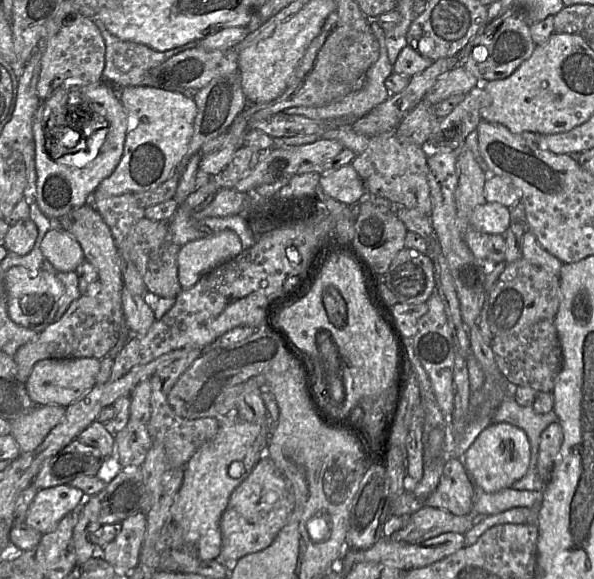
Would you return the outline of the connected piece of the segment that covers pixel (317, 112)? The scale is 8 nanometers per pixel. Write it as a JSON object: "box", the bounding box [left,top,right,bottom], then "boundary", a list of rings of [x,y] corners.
{"box":[282,20,393,120],"boundary":[[[371,20],[370,24],[378,41],[379,54],[377,60],[371,65],[371,70],[366,73],[366,83],[363,88],[335,103],[320,107],[290,107],[283,110],[282,113],[301,115],[312,120],[362,117],[391,95],[384,85],[386,78],[393,72],[385,44],[385,30],[375,21]]]}

